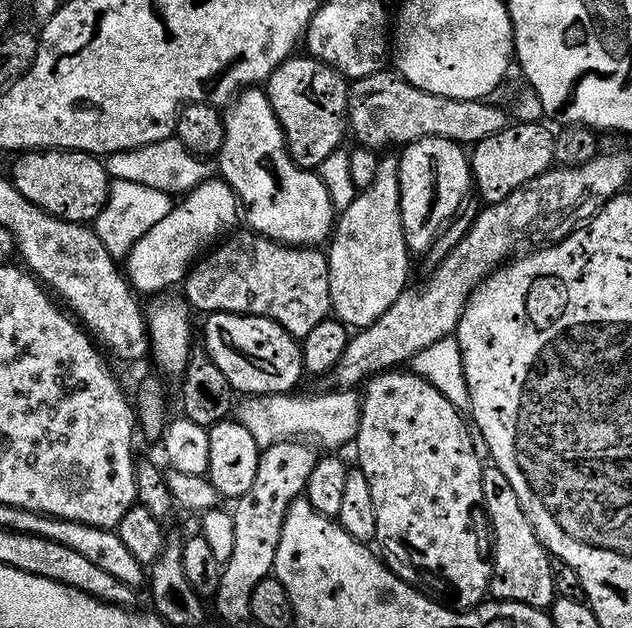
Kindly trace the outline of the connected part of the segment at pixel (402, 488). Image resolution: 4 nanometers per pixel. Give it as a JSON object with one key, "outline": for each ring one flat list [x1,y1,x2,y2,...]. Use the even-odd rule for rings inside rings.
{"outline":[[393,370,391,372,381,372,379,375,371,377,363,385,363,408,360,414,360,425,354,441,356,456,360,459,359,471,366,474,370,482,370,498,374,498,374,514,376,515,375,543,378,542,396,560,401,560,404,564,413,564,416,568,425,568,432,576,441,576,444,584,448,587,448,592,452,595,451,603,460,610,471,610,479,608,485,603,492,587,492,561,486,551,486,529,489,527,488,518,484,511,484,495,482,494,482,478,484,477,485,465,482,458,474,450,472,445,472,432,464,425,465,417,457,412,444,395,430,382,426,382,422,377,417,376,411,370]]}

